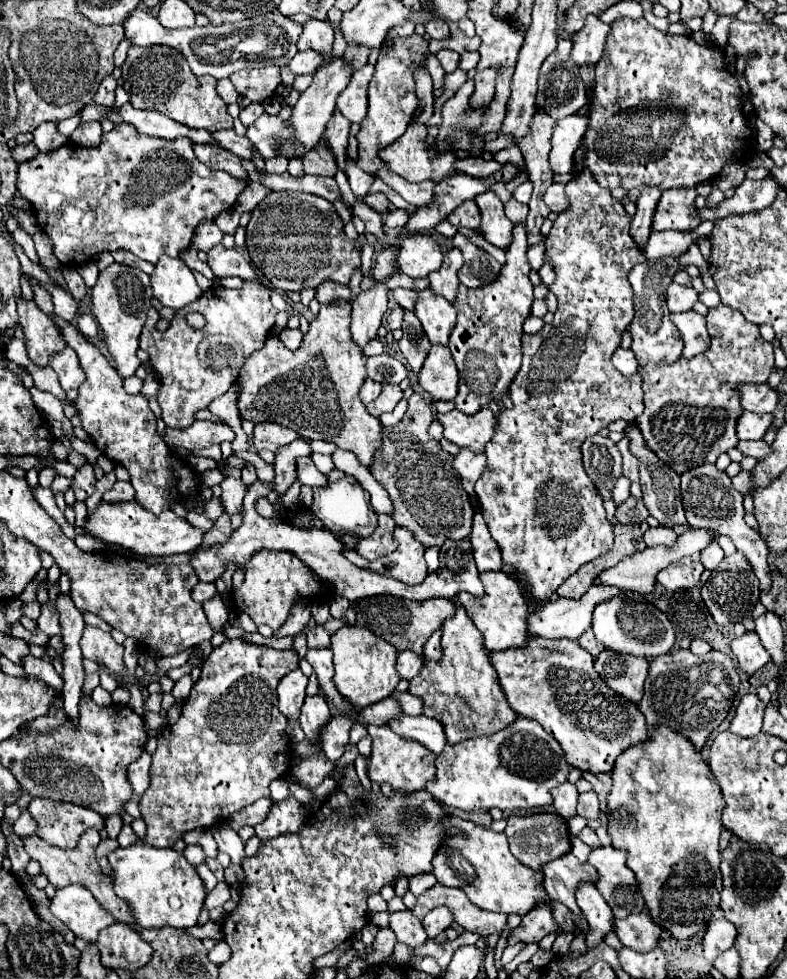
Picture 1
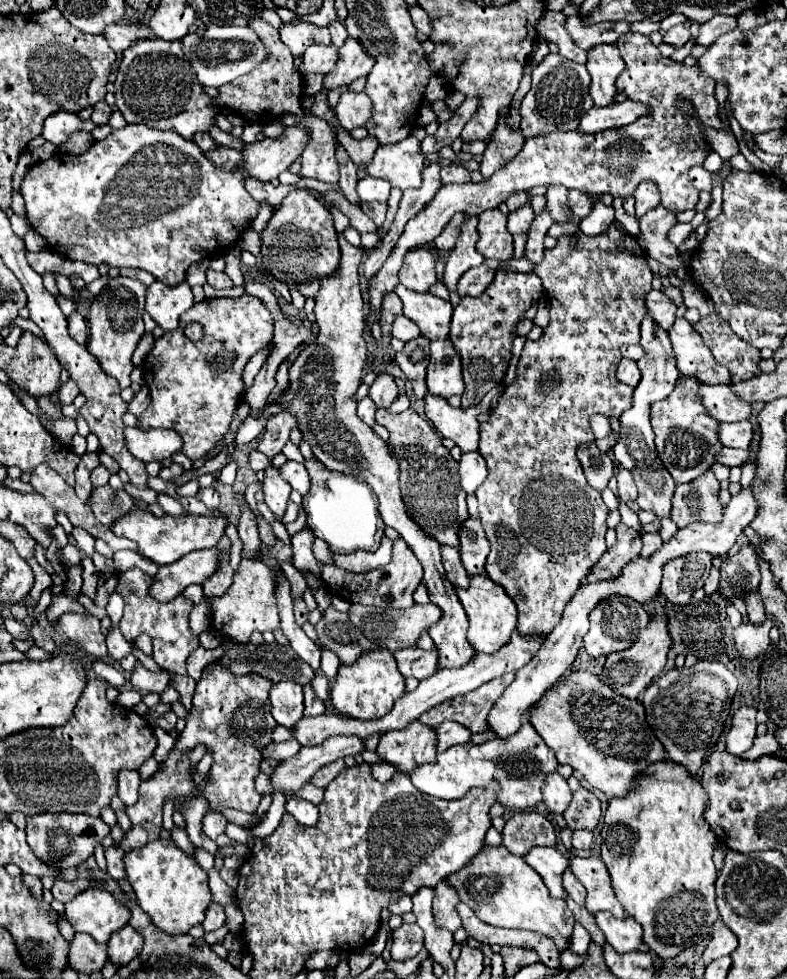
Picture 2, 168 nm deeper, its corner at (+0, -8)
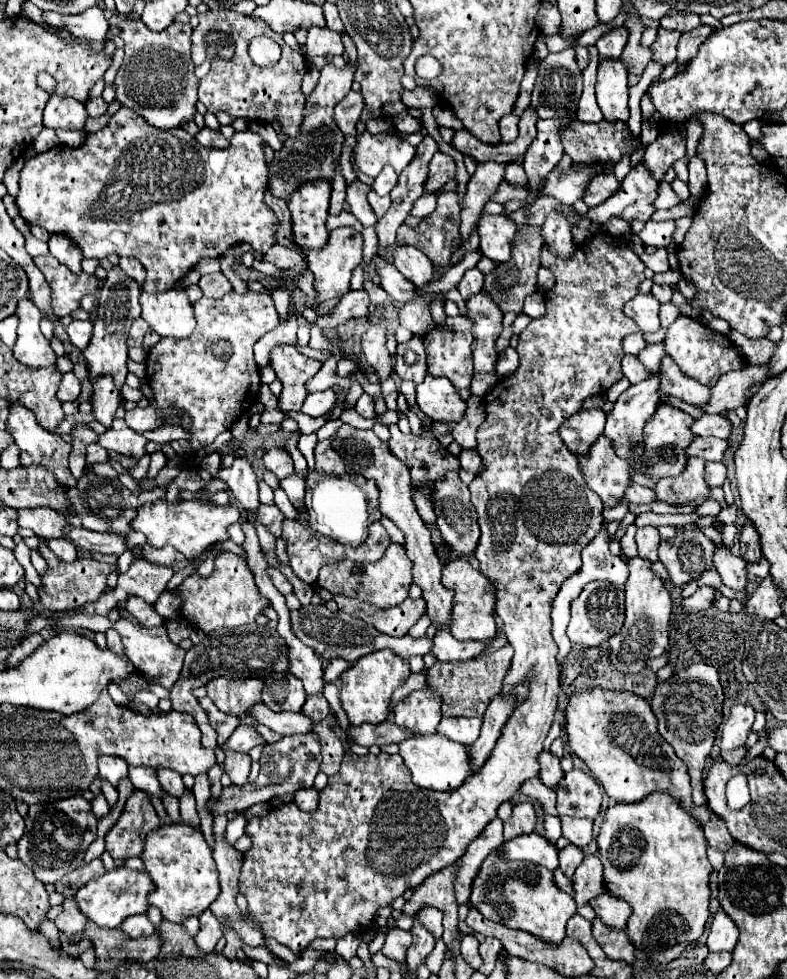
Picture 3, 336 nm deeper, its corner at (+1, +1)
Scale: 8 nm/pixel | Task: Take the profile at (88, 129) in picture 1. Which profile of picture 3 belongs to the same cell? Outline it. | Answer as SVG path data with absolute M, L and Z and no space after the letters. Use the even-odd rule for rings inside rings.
M80 129L80 131L56 131L58 133L58 139L62 145L70 145L70 147L80 147L86 139L86 133Z

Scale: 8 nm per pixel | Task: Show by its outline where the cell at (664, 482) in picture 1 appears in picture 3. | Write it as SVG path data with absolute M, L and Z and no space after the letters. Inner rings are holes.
M648 343L646 349L640 351L638 359L648 367L650 371L650 377L646 381L640 381L636 385L630 385L622 395L620 399L614 403L614 409L612 413L608 415L606 419L606 429L604 429L604 435L612 441L612 449L624 459L628 461L634 469L640 469L644 471L650 463L646 459L642 459L646 447L644 447L644 425L648 423L648 419L652 417L652 413L656 411L656 405L660 401L660 365L662 365L662 359L666 355L666 349L664 349L664 343Z

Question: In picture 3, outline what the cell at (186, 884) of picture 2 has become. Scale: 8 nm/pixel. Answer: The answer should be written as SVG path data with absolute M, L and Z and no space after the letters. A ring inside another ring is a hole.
M184 823L162 825L150 831L144 839L140 859L144 861L146 873L156 885L156 889L148 895L148 901L160 909L162 919L166 921L184 923L188 917L198 917L220 893L216 863L212 859L210 847L206 845L200 831Z

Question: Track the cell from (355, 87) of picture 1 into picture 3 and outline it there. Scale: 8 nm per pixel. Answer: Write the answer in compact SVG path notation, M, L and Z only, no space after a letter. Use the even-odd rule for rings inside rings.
M350 91L338 105L336 105L336 125L346 135L356 135L356 121L364 109L364 97L360 91Z

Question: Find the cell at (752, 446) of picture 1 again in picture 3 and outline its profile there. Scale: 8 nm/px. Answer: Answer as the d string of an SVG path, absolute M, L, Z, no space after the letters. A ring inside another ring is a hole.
M698 437L692 441L688 447L688 453L692 457L700 457L704 461L722 461L724 453L728 449L726 439L716 439L716 437Z

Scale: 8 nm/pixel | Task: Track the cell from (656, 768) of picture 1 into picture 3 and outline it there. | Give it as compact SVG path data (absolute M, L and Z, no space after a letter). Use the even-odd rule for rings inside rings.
M654 791L636 803L614 803L606 809L606 819L600 827L598 849L600 861L604 865L606 891L632 907L632 917L628 919L626 931L636 949L640 949L648 959L668 963L684 951L684 947L696 941L710 917L710 873L712 865L706 855L706 837L696 817L692 817L682 803L666 793Z

